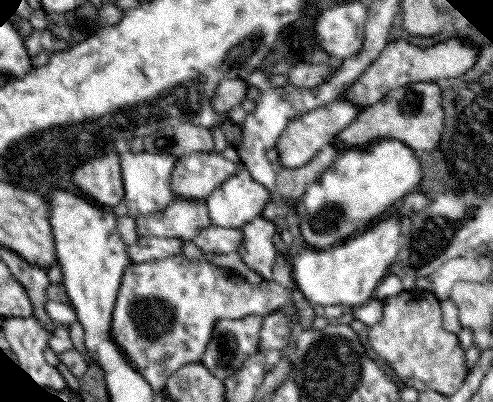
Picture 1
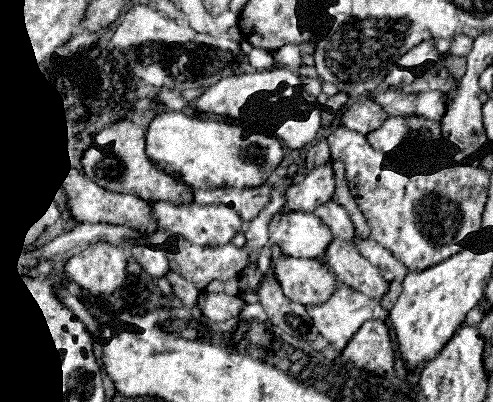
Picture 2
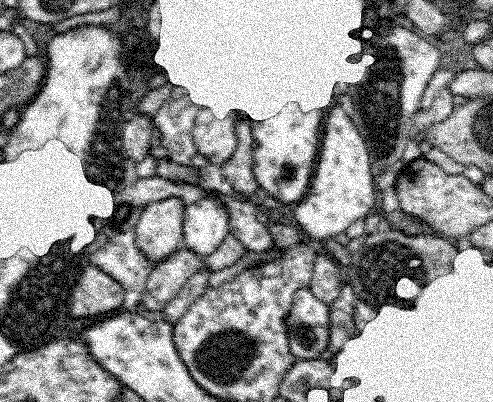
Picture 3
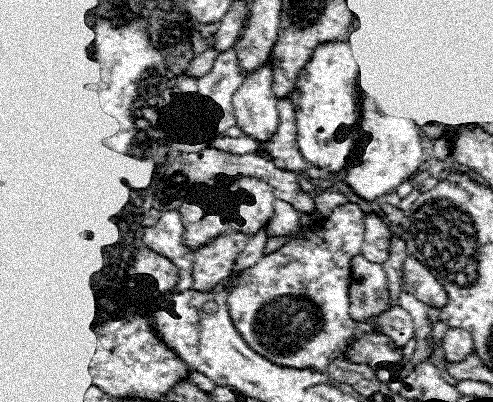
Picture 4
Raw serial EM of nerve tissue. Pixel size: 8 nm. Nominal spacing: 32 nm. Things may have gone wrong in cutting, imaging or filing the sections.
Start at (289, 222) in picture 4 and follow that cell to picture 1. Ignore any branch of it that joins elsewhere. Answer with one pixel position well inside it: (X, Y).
(213, 240)

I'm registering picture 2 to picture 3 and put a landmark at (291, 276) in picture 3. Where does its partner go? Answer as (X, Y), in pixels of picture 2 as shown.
(357, 150)

